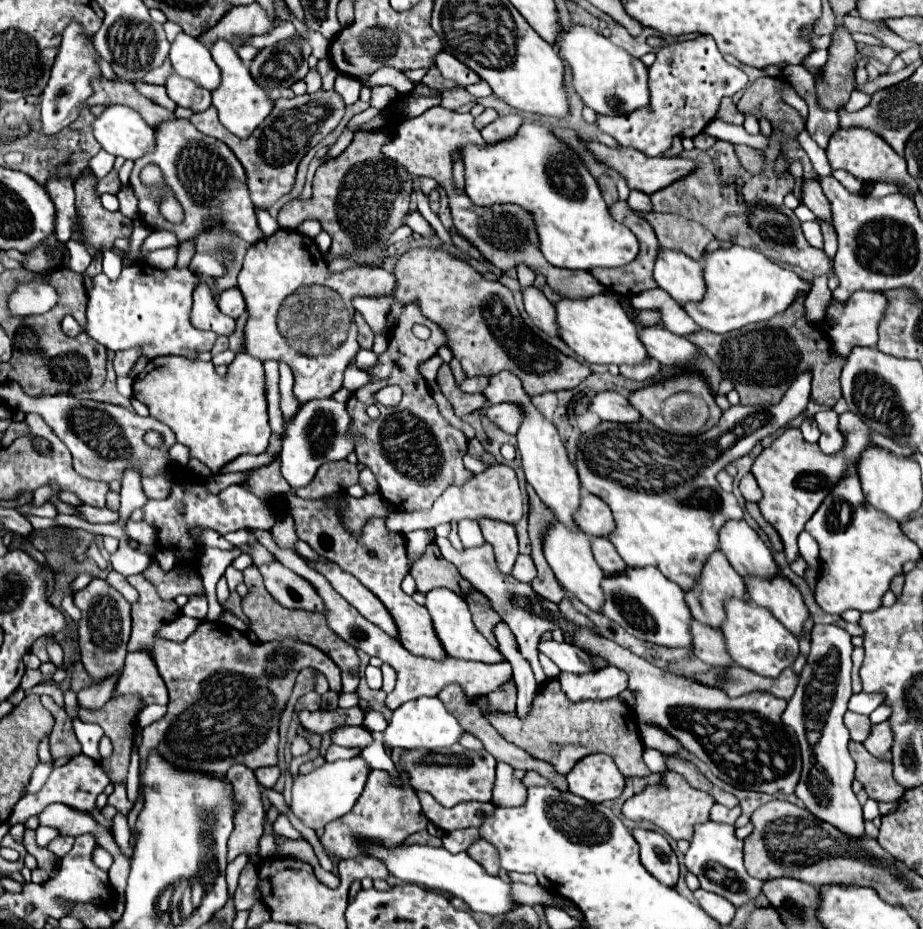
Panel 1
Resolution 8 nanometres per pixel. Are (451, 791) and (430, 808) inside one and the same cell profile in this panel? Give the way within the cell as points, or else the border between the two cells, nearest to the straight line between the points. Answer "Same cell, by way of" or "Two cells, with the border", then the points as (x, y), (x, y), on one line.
Two cells, with the border (417, 792), (424, 791), (431, 794), (432, 798), (435, 798), (435, 801), (440, 803), (440, 806), (446, 808), (459, 806), (459, 803), (477, 802)

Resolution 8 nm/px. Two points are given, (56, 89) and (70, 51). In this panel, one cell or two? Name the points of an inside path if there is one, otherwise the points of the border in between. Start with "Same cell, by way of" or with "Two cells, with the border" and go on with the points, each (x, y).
Same cell, by way of (56, 84)

